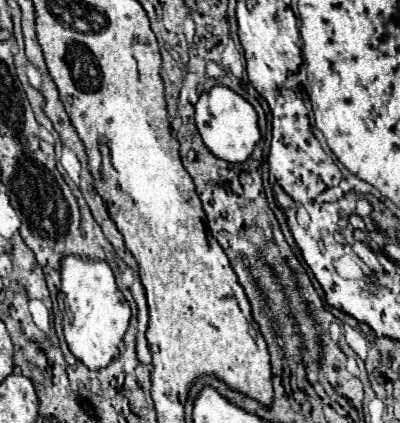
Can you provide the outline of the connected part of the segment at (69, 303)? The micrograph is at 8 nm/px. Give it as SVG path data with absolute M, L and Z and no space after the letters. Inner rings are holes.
M66 256L62 260L62 282L58 292L62 328L70 352L90 370L100 370L118 354L118 346L130 324L130 304L116 286L112 268L104 260Z

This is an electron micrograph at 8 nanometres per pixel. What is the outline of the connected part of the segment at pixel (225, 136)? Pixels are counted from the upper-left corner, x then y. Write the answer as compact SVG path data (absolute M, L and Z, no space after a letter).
M220 84L200 96L196 104L196 128L210 152L228 162L246 162L260 140L256 110L242 96Z

